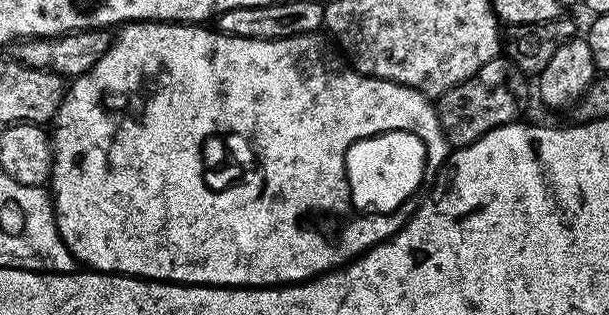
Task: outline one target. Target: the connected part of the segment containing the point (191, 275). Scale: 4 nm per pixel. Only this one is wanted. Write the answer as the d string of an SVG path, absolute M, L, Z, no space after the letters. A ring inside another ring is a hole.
M164 21L126 23L116 32L107 53L103 53L103 57L95 61L92 69L85 75L76 76L68 84L65 100L57 110L55 120L57 128L52 128L51 131L55 152L51 172L51 198L59 237L63 237L74 260L94 271L136 275L139 279L162 283L196 283L198 287L276 287L304 283L307 279L315 279L328 271L335 271L370 251L376 243L390 239L417 212L418 202L427 185L437 182L439 172L451 154L451 144L445 138L445 129L434 100L410 87L386 79L372 79L369 75L361 75L353 70L324 38L321 40L320 34L317 33L289 35L285 39L244 39L225 35L216 29L208 31L207 28L205 25ZM227 130L255 133L257 140L267 145L271 144L271 147L266 147L261 152L265 171L262 182L273 183L273 191L261 191L262 189L243 191L237 187L231 189L227 195L214 193L212 186L207 182L203 152L214 136ZM388 131L389 160L386 163L361 163L357 167L357 179L348 179L345 176L345 158L348 157L349 150L360 141L361 135L365 137L385 135Z

